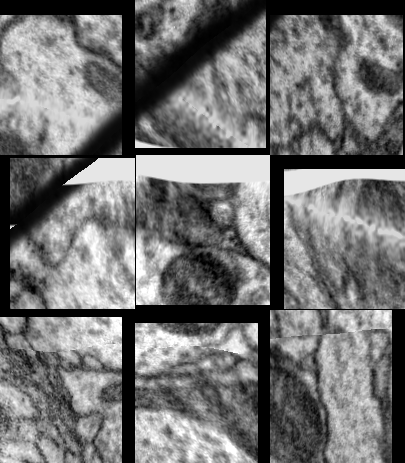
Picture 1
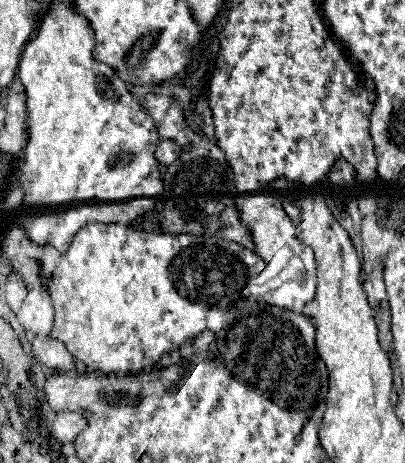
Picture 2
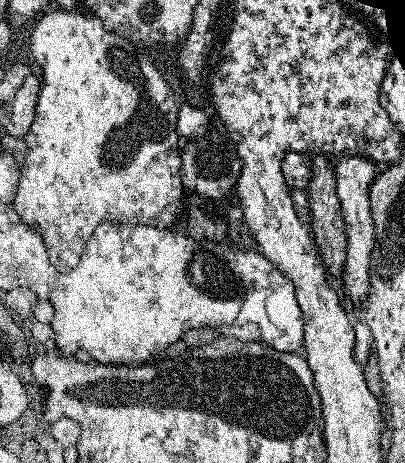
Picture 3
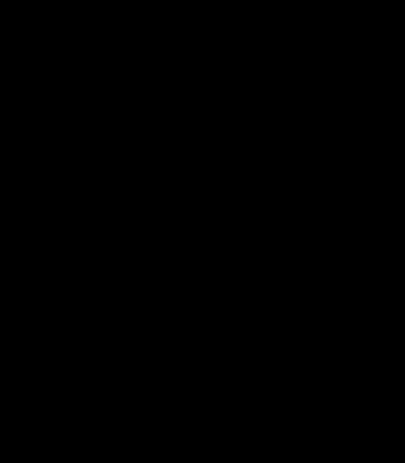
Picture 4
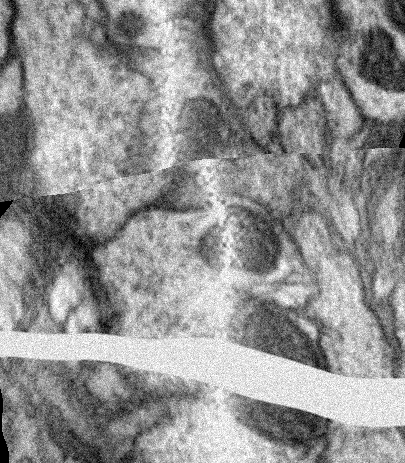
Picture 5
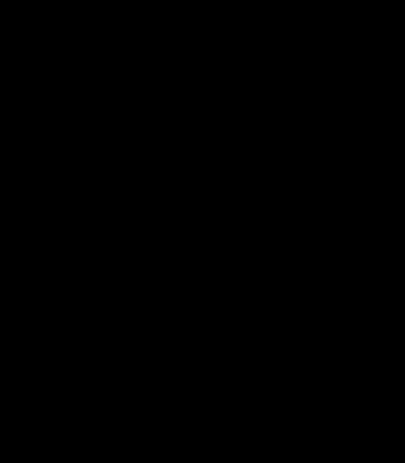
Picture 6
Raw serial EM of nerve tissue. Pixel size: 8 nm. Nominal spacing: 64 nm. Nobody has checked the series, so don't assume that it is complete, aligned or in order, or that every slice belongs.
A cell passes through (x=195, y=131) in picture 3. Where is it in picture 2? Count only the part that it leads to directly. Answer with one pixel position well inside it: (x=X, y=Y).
(x=167, y=152)

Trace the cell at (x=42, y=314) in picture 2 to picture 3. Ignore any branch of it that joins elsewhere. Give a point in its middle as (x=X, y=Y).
(x=44, y=312)

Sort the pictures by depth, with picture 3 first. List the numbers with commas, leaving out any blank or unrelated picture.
3, 1, 2, 5

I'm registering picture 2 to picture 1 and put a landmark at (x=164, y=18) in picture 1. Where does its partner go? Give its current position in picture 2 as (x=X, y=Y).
(x=153, y=45)

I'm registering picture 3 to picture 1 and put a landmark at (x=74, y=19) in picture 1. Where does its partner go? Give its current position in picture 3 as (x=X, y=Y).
(x=100, y=0)

